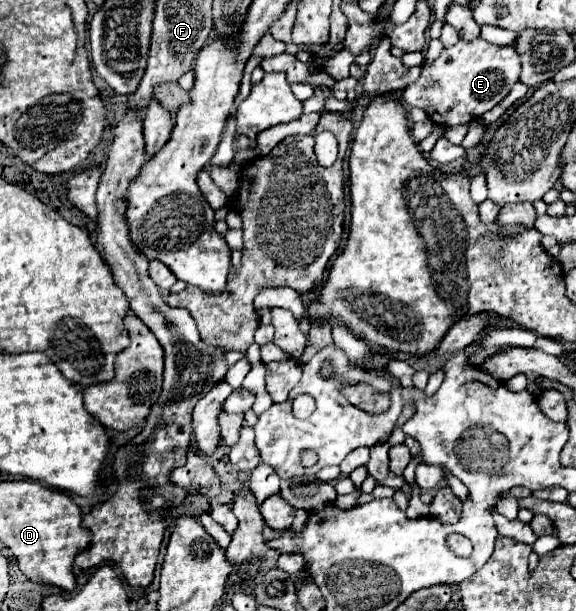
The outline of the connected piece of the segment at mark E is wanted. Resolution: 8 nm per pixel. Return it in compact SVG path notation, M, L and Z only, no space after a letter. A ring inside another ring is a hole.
M475 38L471 42L459 40L453 48L445 48L433 64L423 64L419 80L409 84L409 88L405 88L403 100L409 106L423 108L435 124L451 128L451 126L471 122L471 116L481 118L485 112L497 106L511 92L513 84L519 82L519 74L521 74L521 62L513 46L493 46L481 38Z

